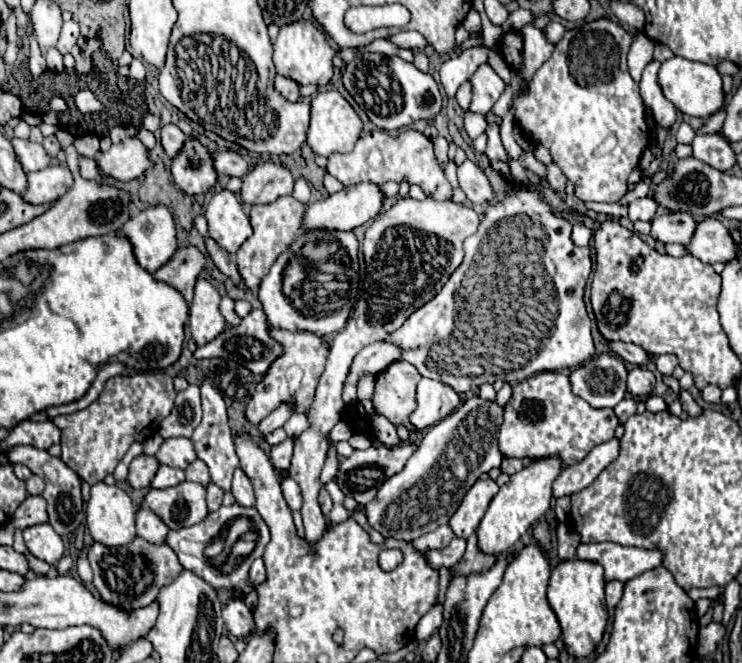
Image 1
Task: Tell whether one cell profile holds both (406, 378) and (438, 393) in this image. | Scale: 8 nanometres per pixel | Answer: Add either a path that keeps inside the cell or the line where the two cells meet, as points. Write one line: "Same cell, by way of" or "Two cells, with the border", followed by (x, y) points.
Two cells, with the border (415, 433), (415, 428), (412, 427), (411, 423), (408, 423), (408, 417), (416, 408), (416, 387), (422, 377)

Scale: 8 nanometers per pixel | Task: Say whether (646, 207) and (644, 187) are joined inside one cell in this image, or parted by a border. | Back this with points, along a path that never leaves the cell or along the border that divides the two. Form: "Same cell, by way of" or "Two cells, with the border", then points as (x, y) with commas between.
Two cells, with the border (628, 205), (631, 202), (633, 202), (633, 200), (644, 198), (645, 196), (650, 195)

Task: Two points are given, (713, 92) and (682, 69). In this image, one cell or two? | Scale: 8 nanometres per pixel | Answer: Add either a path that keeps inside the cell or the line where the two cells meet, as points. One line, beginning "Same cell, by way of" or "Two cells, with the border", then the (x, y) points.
Same cell, by way of (693, 90)

